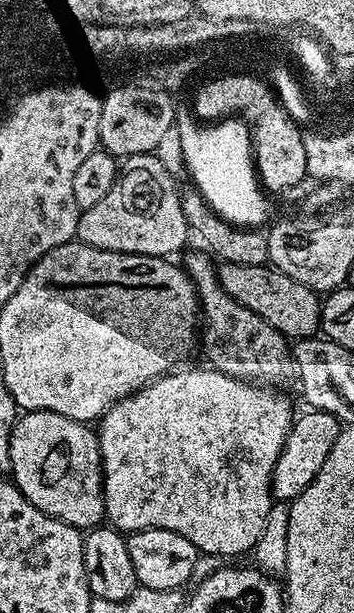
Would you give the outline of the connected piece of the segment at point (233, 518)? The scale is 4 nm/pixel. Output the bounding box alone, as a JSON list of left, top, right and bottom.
[95,364,295,560]

